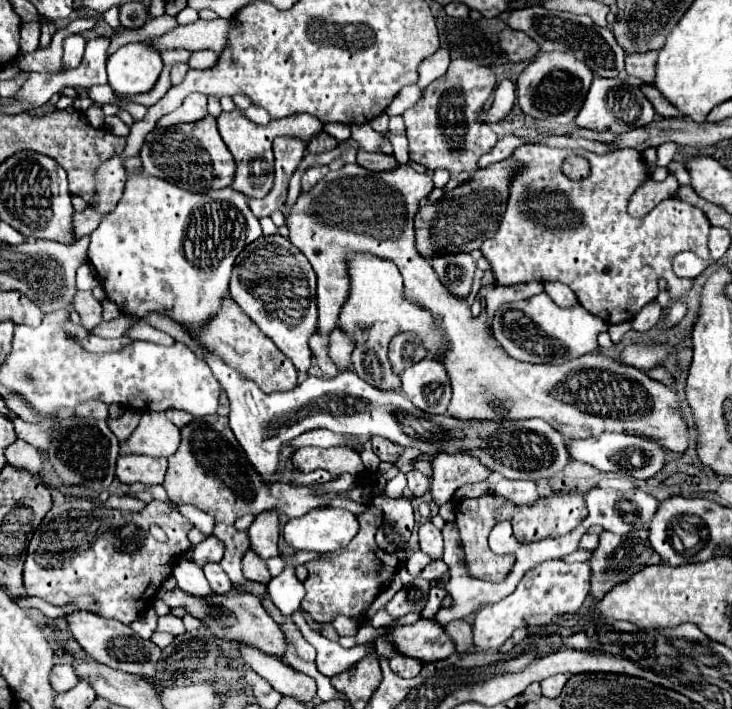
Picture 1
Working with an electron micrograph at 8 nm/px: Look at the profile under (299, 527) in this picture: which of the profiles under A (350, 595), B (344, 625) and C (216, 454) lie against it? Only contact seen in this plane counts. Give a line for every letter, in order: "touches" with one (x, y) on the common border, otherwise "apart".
A: touches (349, 541)
B: apart
C: touches (309, 511)

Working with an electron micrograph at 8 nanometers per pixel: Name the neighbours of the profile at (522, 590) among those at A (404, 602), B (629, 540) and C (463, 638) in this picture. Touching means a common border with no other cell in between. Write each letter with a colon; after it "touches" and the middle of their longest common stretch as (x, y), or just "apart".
A: apart
B: touches (590, 577)
C: touches (472, 635)

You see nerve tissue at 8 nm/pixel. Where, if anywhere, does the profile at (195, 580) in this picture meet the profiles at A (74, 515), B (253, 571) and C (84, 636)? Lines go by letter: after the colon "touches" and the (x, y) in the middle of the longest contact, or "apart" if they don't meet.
A: touches (173, 567)
B: apart
C: apart

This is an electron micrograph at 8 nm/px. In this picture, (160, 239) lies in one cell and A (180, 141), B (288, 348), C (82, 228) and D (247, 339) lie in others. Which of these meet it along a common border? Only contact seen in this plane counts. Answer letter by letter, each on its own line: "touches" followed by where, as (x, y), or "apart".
A: touches (184, 187)
B: touches (235, 261)
C: touches (99, 224)
D: touches (213, 317)

